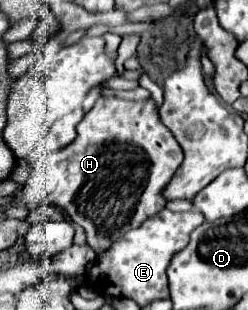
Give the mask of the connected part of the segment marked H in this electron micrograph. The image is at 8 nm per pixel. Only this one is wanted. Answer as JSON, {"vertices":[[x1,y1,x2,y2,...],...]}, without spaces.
{"vertices":[[100,96,94,108,84,114,84,118,76,126,76,138,62,150,54,154,58,178,64,176,64,192,60,192,58,200,48,198,48,202,56,204,64,210,76,224,86,230,86,240,96,248,96,254,104,252,108,244,116,242,124,232,138,228,148,216,158,214,164,210,166,200,162,190,182,164,182,148,172,136,172,132,160,122,158,106,152,98,148,100,118,100,118,98,104,98]]}

